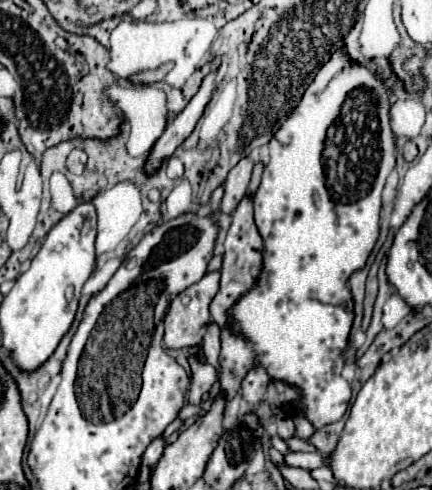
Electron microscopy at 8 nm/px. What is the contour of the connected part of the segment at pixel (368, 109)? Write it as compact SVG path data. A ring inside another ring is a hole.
M335 51L331 55L331 59L319 69L317 77L313 79L313 83L309 85L309 89L303 93L297 109L289 115L289 119L285 121L285 125L281 125L277 137L271 139L269 143L271 149L271 161L263 171L263 179L261 185L257 189L257 193L253 195L253 203L255 203L255 223L257 229L263 237L265 249L263 249L263 267L259 277L255 279L255 285L227 311L227 325L221 327L221 353L219 353L219 363L221 363L221 371L219 371L219 383L221 383L221 395L225 397L225 401L231 401L239 389L241 383L245 379L245 375L255 369L255 367L263 367L269 377L273 377L275 381L283 381L295 389L299 389L301 393L301 413L311 421L311 425L315 427L315 431L323 429L329 423L337 423L351 401L351 385L349 381L345 381L341 377L343 365L345 365L345 349L349 345L349 333L351 333L351 325L353 325L353 295L351 289L347 285L349 277L353 273L357 273L359 269L365 267L377 239L379 239L379 211L381 211L381 191L385 187L385 179L387 175L393 171L395 167L395 141L393 141L393 133L389 127L389 93L387 87L381 83L381 79L371 73L367 67L363 65L353 65L349 61L349 57L345 57L345 53ZM335 125L335 135L329 133L329 129Z

